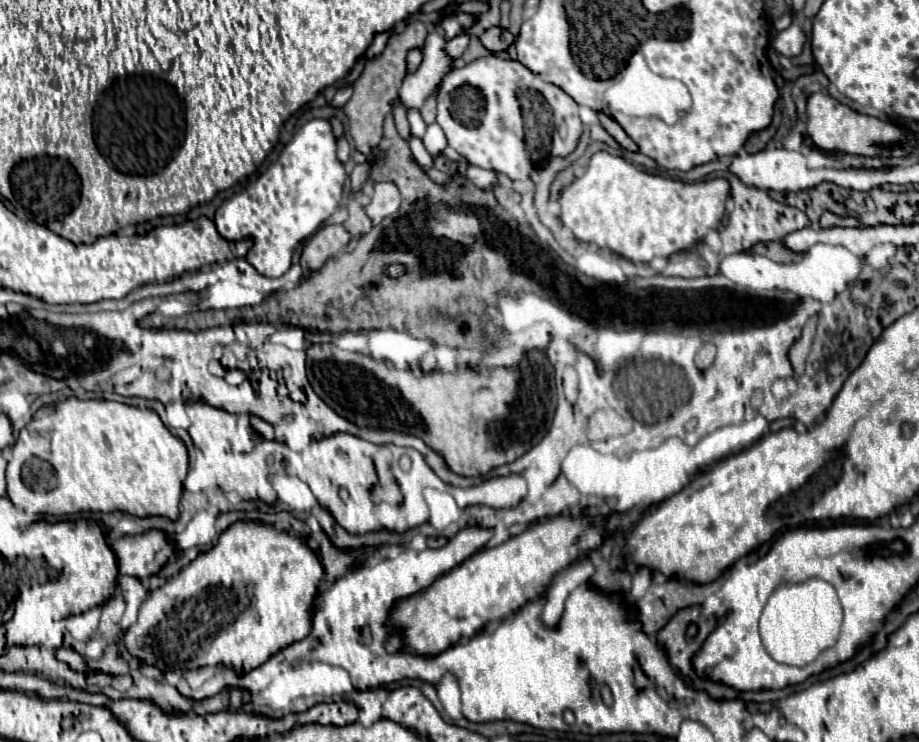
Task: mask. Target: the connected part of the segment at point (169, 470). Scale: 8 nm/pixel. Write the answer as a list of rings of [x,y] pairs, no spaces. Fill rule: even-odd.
[[[66,399],[56,407],[38,411],[34,421],[20,431],[6,467],[6,495],[18,509],[28,513],[72,515],[82,511],[124,511],[134,517],[168,517],[176,521],[186,473],[188,453],[184,443],[168,431],[154,411],[116,401]]]

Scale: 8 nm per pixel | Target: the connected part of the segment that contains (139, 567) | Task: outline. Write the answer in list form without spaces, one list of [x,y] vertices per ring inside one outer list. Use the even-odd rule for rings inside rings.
[[[146,531],[142,535],[122,537],[110,543],[114,555],[118,557],[118,575],[132,575],[146,579],[162,569],[174,555],[176,549],[166,541],[162,531]]]

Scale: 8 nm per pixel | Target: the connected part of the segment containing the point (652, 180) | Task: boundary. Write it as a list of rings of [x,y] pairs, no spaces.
[[[598,151],[586,173],[562,191],[562,223],[580,241],[608,247],[630,261],[648,263],[654,257],[686,251],[704,239],[706,229],[720,223],[728,193],[730,183],[726,179],[682,183],[648,175],[622,157]]]

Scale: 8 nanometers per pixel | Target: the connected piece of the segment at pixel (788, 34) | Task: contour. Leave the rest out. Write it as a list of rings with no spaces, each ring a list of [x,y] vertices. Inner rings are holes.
[[[792,23],[788,29],[780,31],[774,41],[772,41],[772,47],[784,55],[784,57],[794,57],[802,51],[802,43],[804,43],[804,35],[802,35],[802,29],[800,25]]]

